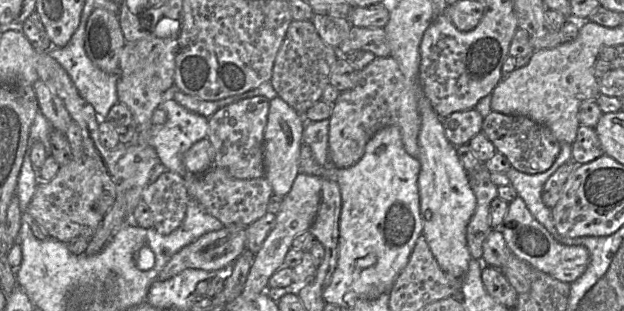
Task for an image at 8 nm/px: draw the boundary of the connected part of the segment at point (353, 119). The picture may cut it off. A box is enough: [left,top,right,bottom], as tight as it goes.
[329,57,421,168]

